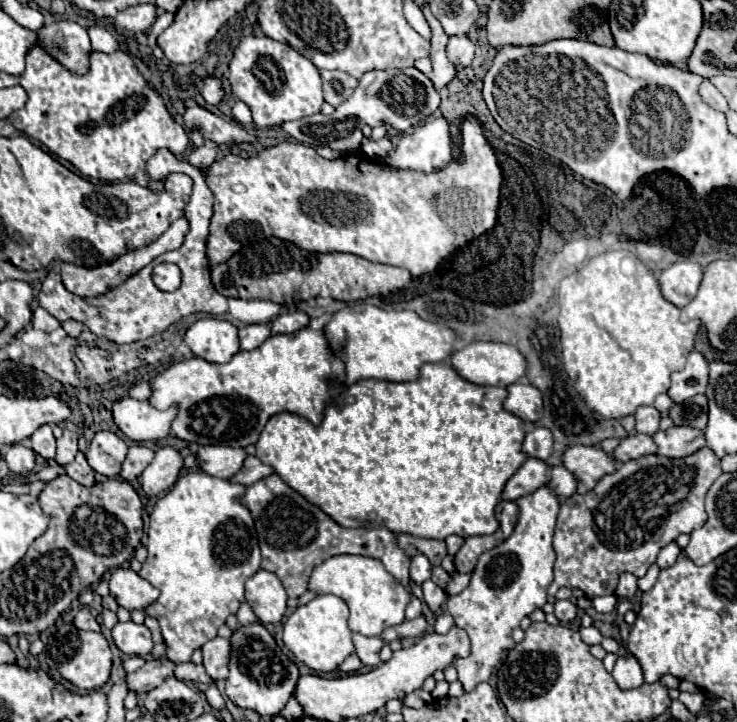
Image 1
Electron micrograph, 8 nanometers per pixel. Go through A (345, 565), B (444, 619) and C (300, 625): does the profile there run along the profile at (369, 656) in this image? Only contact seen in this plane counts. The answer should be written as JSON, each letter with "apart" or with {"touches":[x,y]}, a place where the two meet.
{"A":{"touches":[366,635]},"B":"apart","C":{"touches":[352,643]}}

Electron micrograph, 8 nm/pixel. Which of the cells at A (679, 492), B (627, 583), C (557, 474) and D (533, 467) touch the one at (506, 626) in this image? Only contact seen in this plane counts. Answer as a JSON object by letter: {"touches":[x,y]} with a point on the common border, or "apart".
{"A":{"touches":[554,549]},"B":"apart","C":{"touches":[553,491]},"D":{"touches":[532,492]}}

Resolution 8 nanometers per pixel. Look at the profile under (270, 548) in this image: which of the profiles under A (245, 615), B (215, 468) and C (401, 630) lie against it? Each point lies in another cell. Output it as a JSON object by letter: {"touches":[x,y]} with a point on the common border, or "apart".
{"A":"apart","B":"apart","C":"apart"}

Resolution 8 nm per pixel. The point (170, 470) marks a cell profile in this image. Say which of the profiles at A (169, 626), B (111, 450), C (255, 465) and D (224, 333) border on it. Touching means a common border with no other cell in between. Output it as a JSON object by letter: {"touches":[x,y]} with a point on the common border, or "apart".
{"A":{"touches":[174,483]},"B":"apart","C":"apart","D":"apart"}

